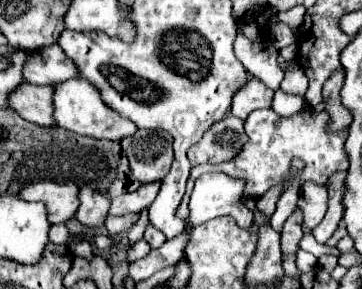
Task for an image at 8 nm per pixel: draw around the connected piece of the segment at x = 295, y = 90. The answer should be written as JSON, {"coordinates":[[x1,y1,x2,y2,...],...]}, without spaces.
{"coordinates":[[292,65,290,71,286,71,286,75,280,84,281,90,289,94,302,95,304,97,308,89,308,77,304,75,304,69,300,65]]}

